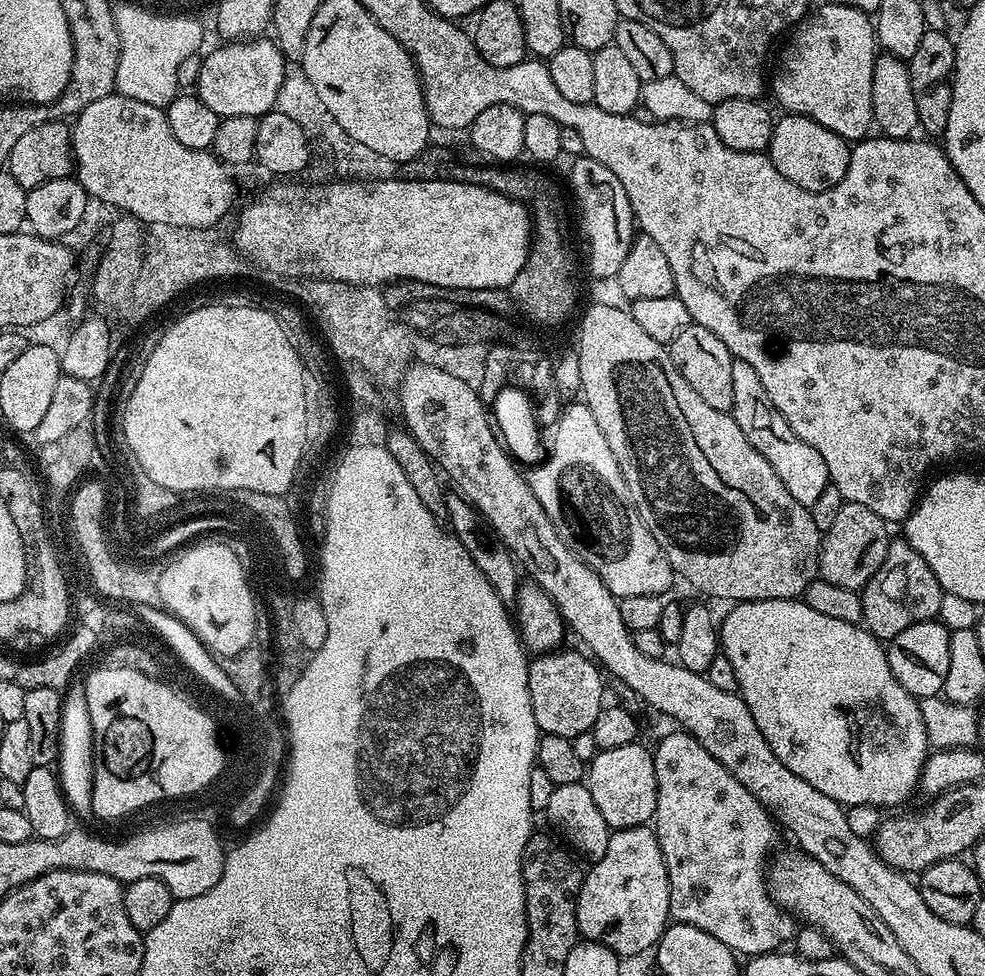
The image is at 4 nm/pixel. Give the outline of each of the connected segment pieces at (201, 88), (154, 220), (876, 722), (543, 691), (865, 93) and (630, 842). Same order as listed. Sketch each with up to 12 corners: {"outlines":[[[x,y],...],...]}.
{"outlines":[[[272,38],[201,59],[195,95],[221,118],[273,111],[286,57]],[[98,98],[70,131],[75,179],[141,225],[212,230],[237,207],[167,111]],[[803,599],[718,624],[762,738],[881,810],[930,755],[885,645]],[[583,651],[529,663],[543,735],[575,741],[605,707],[601,669]],[[809,11],[772,92],[844,140],[874,124],[873,17]],[[615,829],[576,899],[577,933],[655,949],[670,886],[655,831]]]}

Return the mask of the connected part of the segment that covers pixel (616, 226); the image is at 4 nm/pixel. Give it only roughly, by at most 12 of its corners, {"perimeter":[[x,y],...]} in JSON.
{"perimeter":[[580,158],[572,192],[598,279],[615,278],[638,225],[622,182]]}

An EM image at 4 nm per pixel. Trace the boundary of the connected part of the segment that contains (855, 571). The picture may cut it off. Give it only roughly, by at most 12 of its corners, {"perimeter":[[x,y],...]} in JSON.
{"perimeter":[[844,503],[822,534],[819,579],[863,590],[889,525]]}

